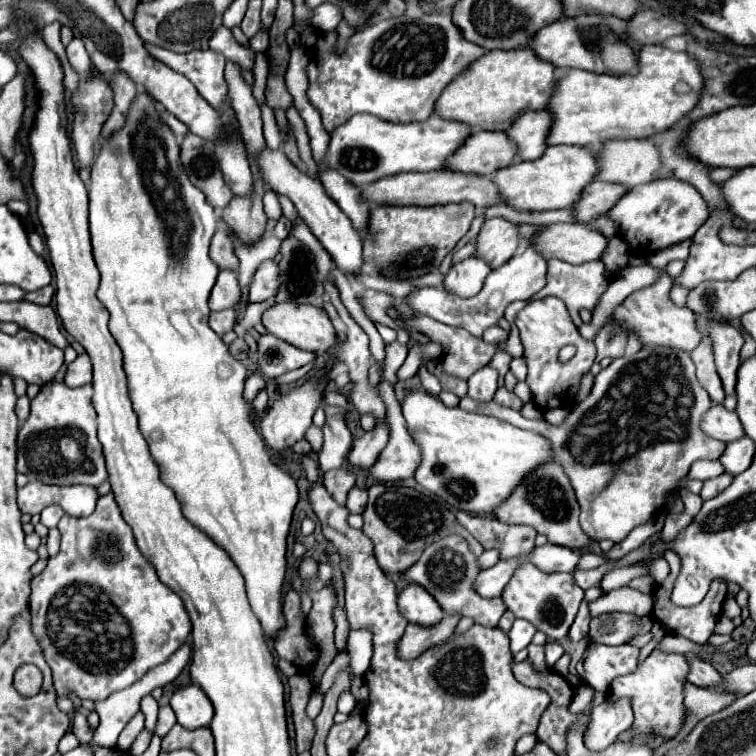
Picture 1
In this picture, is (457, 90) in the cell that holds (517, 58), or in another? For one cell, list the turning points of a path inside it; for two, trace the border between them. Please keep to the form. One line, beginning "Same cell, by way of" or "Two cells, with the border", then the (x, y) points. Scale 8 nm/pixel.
Same cell, by way of (489, 78)

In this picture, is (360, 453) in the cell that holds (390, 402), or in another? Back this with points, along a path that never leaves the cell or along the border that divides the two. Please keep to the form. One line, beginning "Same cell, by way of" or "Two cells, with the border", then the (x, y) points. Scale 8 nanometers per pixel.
Two cells, with the border (369, 469), (374, 465), (378, 455), (388, 444), (389, 427), (385, 420)

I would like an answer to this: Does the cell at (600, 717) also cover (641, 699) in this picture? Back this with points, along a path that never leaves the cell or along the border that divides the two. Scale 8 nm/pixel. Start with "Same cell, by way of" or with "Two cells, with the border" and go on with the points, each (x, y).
Two cells, with the border (607, 698), (609, 700), (620, 700), (622, 697), (627, 697), (629, 700), (632, 700), (633, 725), (619, 736), (619, 740)

